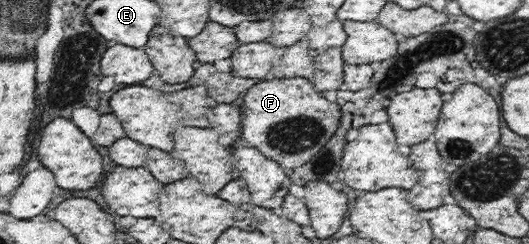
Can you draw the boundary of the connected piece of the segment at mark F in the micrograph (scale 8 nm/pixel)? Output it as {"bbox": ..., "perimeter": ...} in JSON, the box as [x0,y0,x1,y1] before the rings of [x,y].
{"bbox":[239,78,340,170],"perimeter":[[[274,78],[260,80],[243,94],[243,120],[239,137],[286,170],[294,170],[324,148],[339,125],[340,106],[323,98],[311,80]]]}

